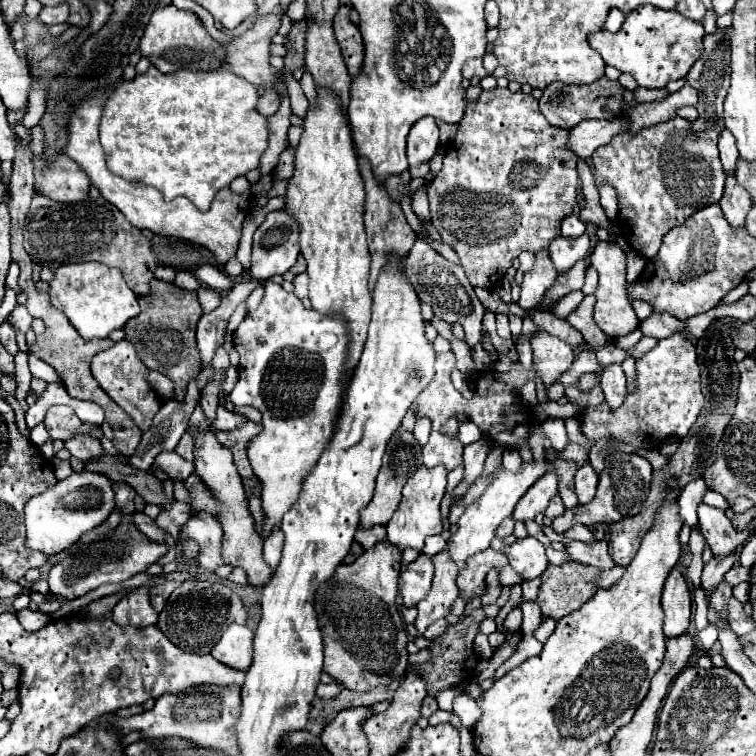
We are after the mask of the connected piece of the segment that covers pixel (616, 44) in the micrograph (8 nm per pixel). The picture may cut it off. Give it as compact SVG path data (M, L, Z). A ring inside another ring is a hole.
M651 4L633 10L617 34L595 32L589 34L589 44L601 54L607 66L631 74L643 88L663 88L671 80L687 76L703 50L703 26L677 14L675 10L661 10Z

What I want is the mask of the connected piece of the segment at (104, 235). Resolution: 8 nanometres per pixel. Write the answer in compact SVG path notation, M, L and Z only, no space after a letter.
M35 194L25 218L23 236L27 254L41 266L49 266L53 270L53 266L71 262L101 262L111 268L119 268L127 286L137 296L149 294L149 282L157 268L151 244L139 228L129 224L123 214L103 198L87 198L75 204L61 204Z

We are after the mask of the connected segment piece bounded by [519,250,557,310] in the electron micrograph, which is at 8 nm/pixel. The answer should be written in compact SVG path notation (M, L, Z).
M539 250L535 254L533 268L529 272L525 272L525 276L523 276L519 306L529 310L537 302L541 302L545 292L553 286L555 278L557 278L557 270L555 270L555 266L553 266L553 262L549 258L549 252L547 250Z

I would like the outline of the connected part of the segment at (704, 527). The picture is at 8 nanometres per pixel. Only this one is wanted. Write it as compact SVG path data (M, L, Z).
M699 504L697 514L699 514L701 532L707 544L711 546L713 556L729 556L733 550L741 546L741 542L747 542L753 534L749 526L742 532L737 532L731 520L725 516L725 512L709 504Z

